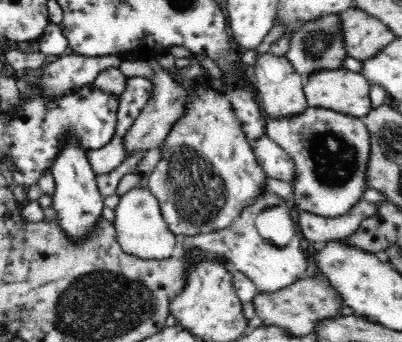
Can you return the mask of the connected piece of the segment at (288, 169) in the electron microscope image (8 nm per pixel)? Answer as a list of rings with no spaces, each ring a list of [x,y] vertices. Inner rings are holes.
[[[262,135],[256,140],[248,139],[258,164],[267,176],[284,180],[291,184],[294,172],[294,161],[286,151],[267,135]]]

